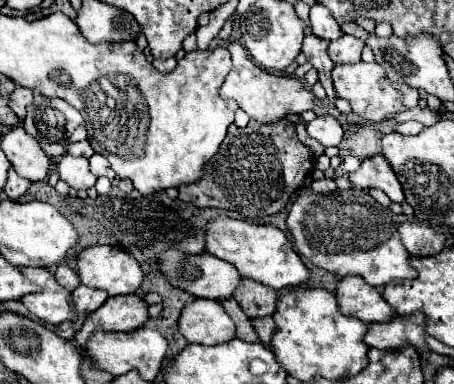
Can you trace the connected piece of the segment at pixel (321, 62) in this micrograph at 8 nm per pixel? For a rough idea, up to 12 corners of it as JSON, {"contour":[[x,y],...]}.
{"contour":[[305,36],[301,52],[317,68],[319,82],[331,100],[331,84],[335,64],[327,56],[327,40]]}

